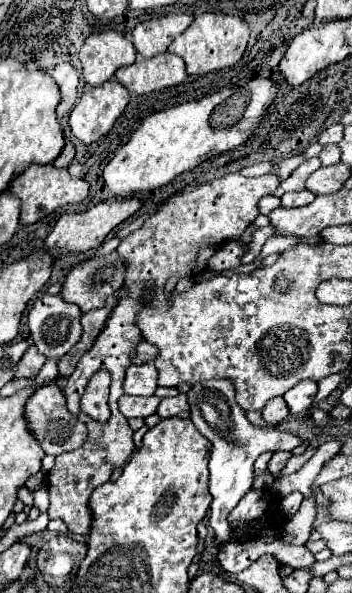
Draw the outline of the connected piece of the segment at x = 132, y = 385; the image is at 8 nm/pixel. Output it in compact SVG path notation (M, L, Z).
M152 363L130 365L126 369L126 379L124 379L126 395L154 395L156 387L158 387L156 367Z

